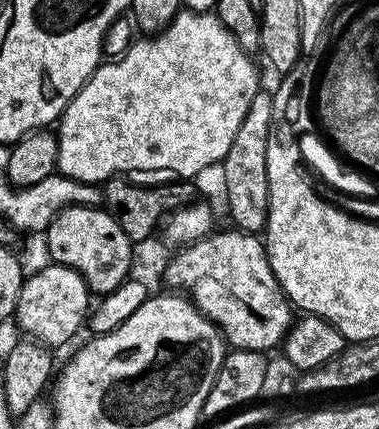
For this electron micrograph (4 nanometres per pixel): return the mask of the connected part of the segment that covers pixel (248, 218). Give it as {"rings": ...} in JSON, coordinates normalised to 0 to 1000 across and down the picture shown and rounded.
{"rings":[[[683,214],[673,233],[662,233],[662,252],[652,252],[652,270],[641,270],[641,289],[631,289],[631,308],[620,308],[620,326],[609,326],[609,345],[599,354],[588,394],[594,394],[594,462],[604,469],[604,499],[615,506],[612,524],[639,541],[689,541],[699,534],[710,450],[704,448],[704,317],[710,296],[720,291],[720,221]]]}

